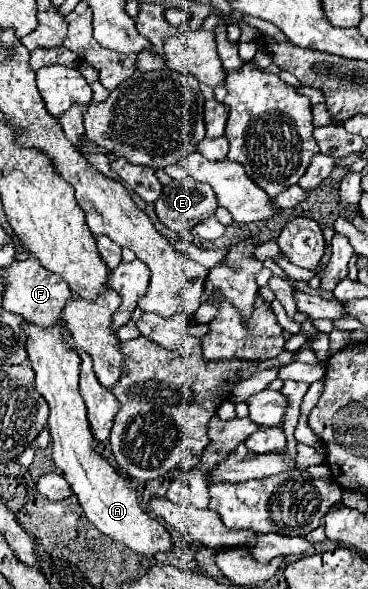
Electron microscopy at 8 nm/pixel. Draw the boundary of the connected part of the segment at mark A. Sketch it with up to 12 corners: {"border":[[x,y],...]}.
{"border":[[25,322],[55,466],[85,516],[137,554],[167,530],[99,452],[67,328]]}

